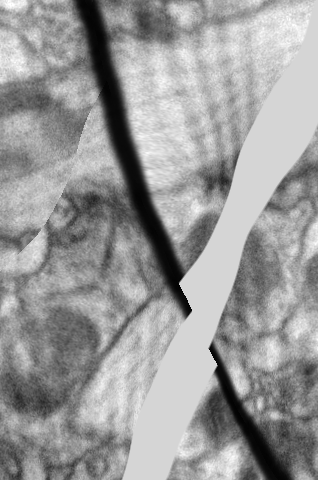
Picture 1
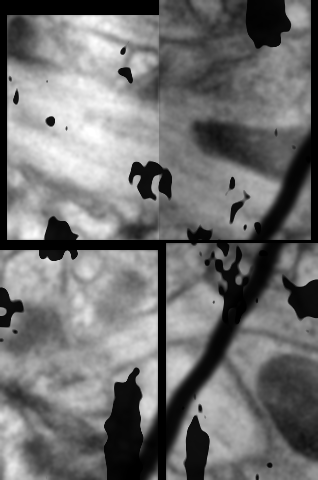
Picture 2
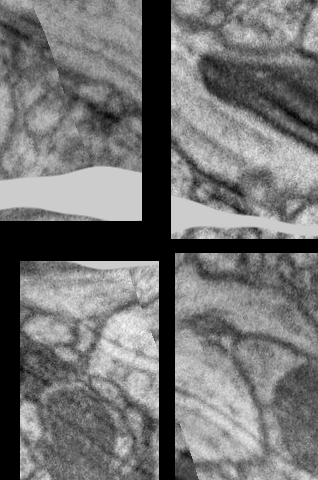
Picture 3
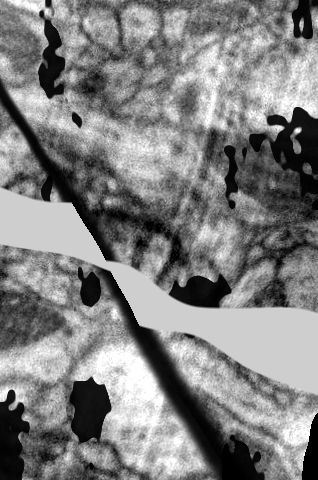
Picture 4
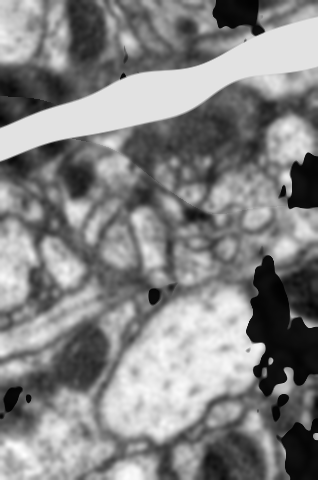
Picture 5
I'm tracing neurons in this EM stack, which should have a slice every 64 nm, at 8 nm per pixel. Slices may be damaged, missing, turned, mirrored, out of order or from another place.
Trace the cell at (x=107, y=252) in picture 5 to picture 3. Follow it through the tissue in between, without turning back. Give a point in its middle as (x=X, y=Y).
(x=219, y=233)

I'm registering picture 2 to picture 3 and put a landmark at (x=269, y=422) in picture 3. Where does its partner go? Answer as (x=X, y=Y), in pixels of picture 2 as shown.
(x=259, y=411)

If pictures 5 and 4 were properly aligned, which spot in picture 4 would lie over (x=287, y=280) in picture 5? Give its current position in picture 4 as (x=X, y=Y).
(x=47, y=311)

